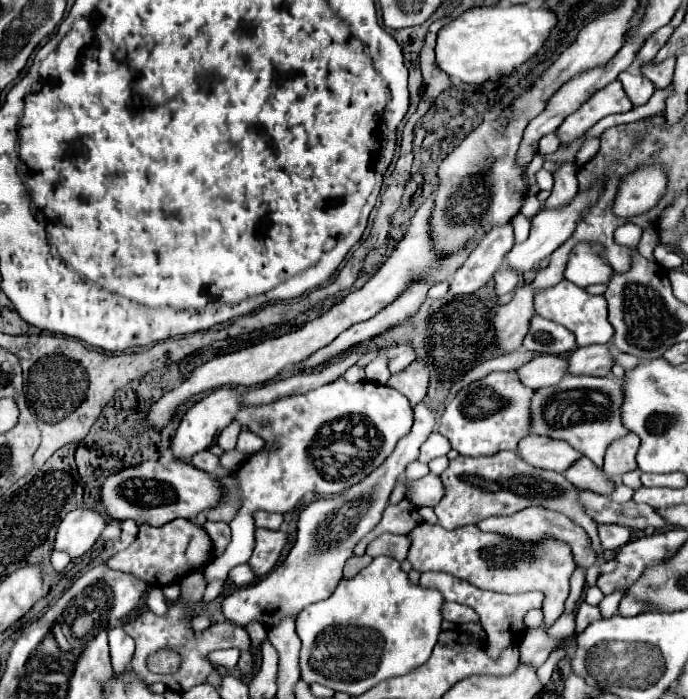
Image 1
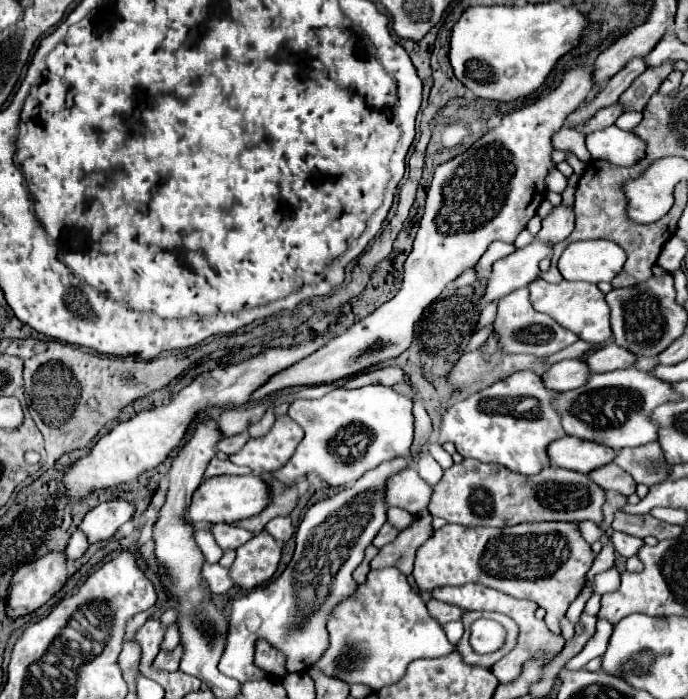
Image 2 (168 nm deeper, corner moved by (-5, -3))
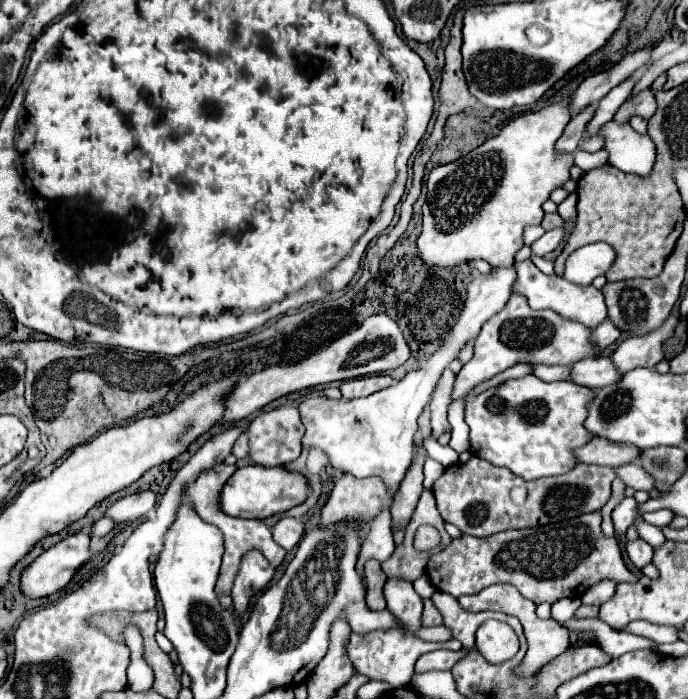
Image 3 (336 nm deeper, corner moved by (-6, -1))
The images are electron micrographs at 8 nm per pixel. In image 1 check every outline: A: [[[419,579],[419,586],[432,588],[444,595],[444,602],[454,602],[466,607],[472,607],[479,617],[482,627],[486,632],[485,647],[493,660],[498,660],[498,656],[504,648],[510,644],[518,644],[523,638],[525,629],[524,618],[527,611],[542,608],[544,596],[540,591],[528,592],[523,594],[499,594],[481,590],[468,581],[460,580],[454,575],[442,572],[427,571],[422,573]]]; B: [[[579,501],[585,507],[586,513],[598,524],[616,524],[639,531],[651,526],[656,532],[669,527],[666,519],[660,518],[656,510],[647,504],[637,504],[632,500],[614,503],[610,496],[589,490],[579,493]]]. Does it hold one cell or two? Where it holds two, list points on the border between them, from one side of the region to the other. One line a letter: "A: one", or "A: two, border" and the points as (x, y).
A: one
B: one

